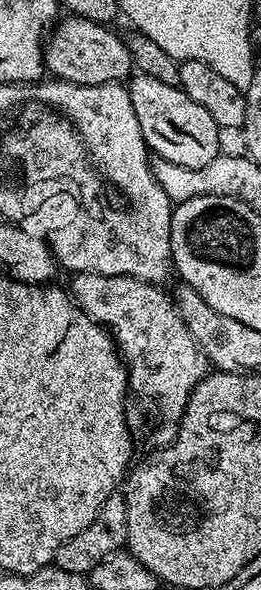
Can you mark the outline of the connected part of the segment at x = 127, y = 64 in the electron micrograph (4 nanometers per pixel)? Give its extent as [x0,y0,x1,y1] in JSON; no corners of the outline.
[44,17,133,86]

